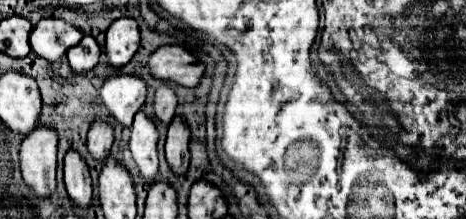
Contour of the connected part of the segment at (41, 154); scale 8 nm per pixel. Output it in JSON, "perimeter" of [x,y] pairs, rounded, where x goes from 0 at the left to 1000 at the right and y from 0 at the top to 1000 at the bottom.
{"perimeter":[[[79,580],[45,653],[45,799],[58,854],[88,909],[118,872],[118,708],[122,607],[101,580]]]}

